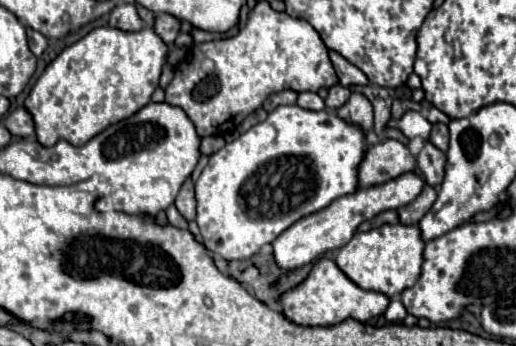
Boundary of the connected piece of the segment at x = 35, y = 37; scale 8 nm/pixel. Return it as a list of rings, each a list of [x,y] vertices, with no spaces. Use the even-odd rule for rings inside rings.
[[[28,28],[26,32],[28,32],[28,44],[30,44],[32,54],[40,58],[40,56],[44,54],[44,50],[48,48],[48,40],[46,40],[40,32],[36,32],[36,30],[32,30],[32,28]]]

